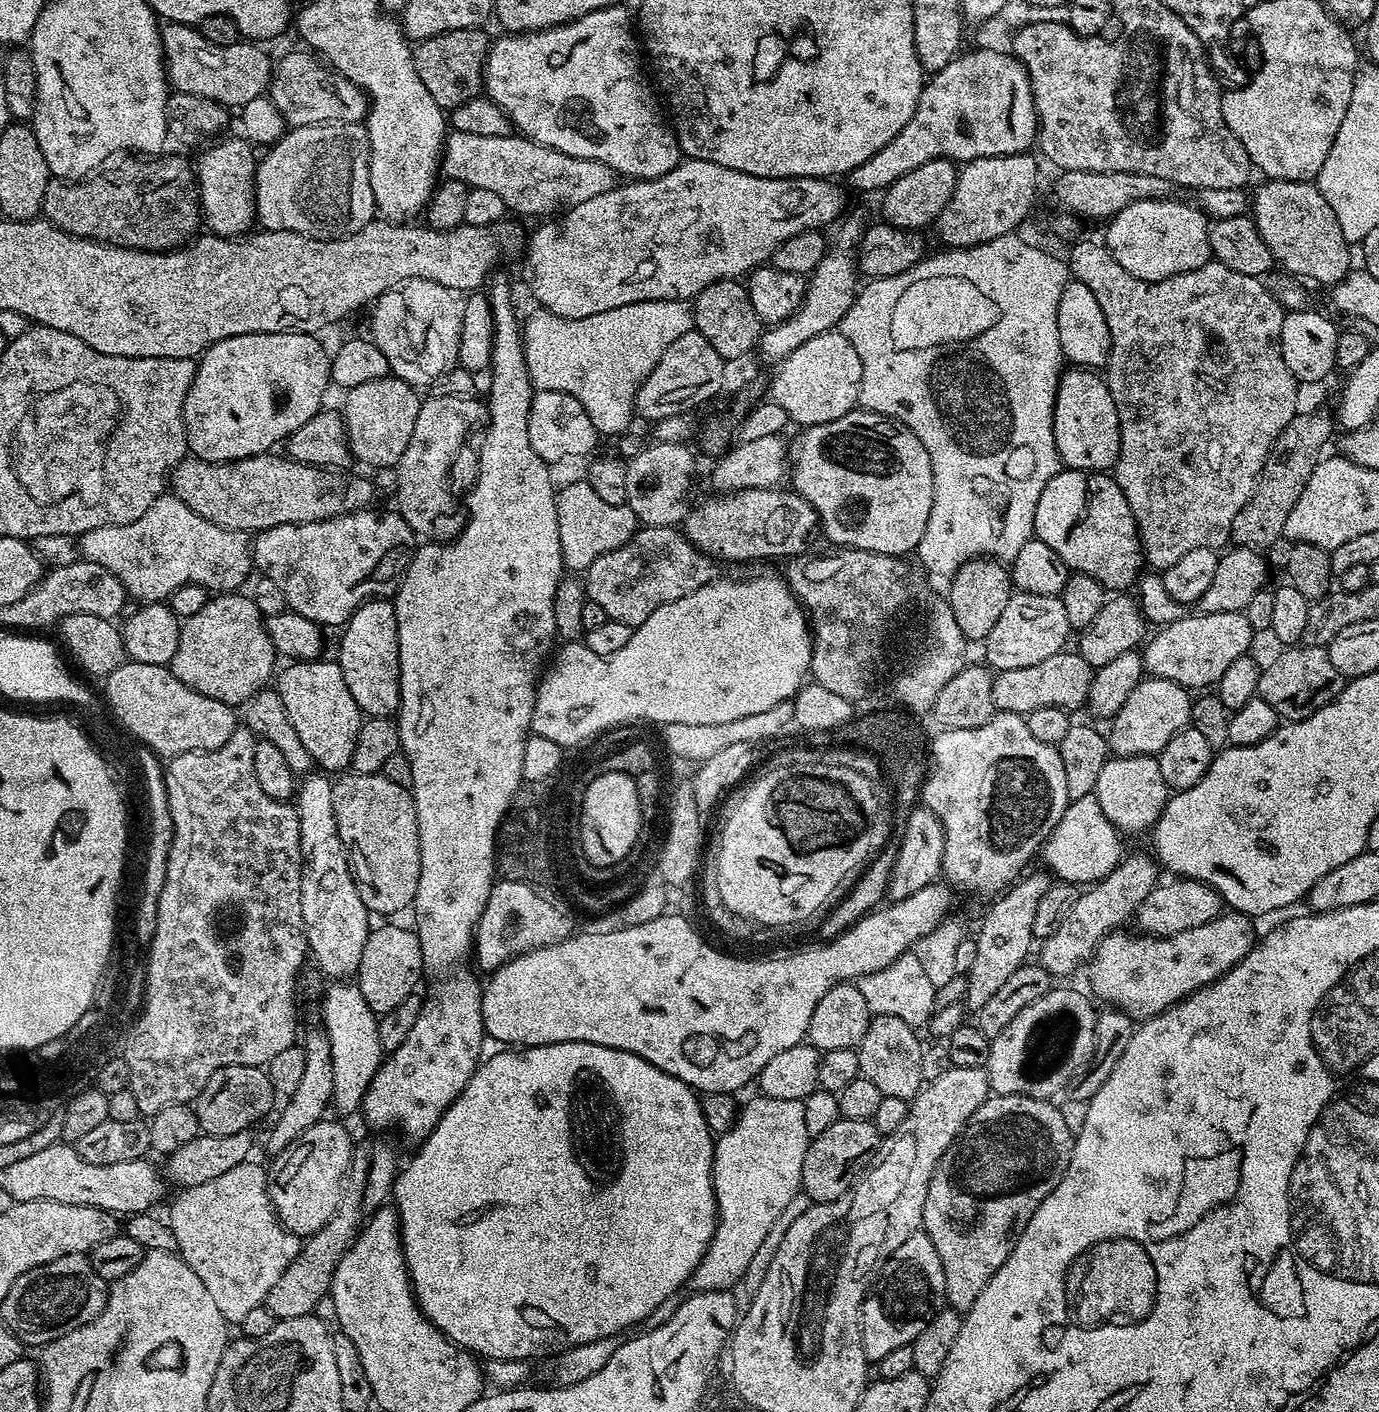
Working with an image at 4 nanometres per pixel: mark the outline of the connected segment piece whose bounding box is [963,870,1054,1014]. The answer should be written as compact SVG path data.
M1039 871L1021 875L1003 895L989 903L993 904L980 920L980 929L974 933L978 951L974 953L974 962L966 974L968 992L963 999L969 1013L975 1014L982 1006L986 1006L993 994L1012 977L1014 970L1018 970L1029 959L1028 951L1032 944L1034 948L1034 913L1038 910L1042 894L1046 894L1048 887L1054 883L1047 871Z

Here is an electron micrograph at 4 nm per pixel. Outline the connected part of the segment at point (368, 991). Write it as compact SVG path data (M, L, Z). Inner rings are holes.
M384 922L381 928L373 927L371 931L368 933L368 937L366 938L366 946L362 946L362 962L358 966L358 970L356 971L354 977L354 983L357 988L360 989L360 996L362 998L366 998L366 1006L370 1006L370 1010L377 1014L383 1014L385 1012L389 1012L390 1010L394 1010L400 1003L405 1000L407 996L413 995L417 991L416 983L420 980L420 975L423 977L425 975L426 969L424 967L424 963L422 962L422 946L418 942L418 938L416 937L415 931L411 927L403 928L400 924L388 924L392 922Z

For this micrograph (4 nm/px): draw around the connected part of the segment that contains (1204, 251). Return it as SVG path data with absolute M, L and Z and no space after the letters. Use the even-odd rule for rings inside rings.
M1143 200L1130 202L1118 215L1107 221L1108 229L1104 232L1102 243L1110 254L1114 254L1114 262L1122 266L1134 278L1142 278L1146 282L1162 282L1166 278L1174 278L1178 274L1186 274L1190 270L1198 270L1198 266L1206 266L1212 259L1212 247L1208 237L1209 217L1201 208L1188 200Z

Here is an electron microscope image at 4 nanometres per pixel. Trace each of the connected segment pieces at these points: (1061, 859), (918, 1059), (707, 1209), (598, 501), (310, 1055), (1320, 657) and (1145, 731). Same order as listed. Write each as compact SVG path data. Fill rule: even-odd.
M1095 795L1082 798L1079 802L1069 803L1068 809L1062 814L1058 826L1044 841L1042 849L1043 867L1057 881L1087 886L1110 874L1125 855L1126 849L1122 841L1122 833L1102 814L1102 806L1096 804Z
M873 1016L866 1034L862 1038L858 1054L860 1074L866 1077L884 1096L900 1098L910 1102L919 1094L925 1083L922 1078L922 1054L924 1048L918 1037L917 1029L912 1028L902 1018Z
M558 1042L557 1044L537 1044L523 1050L505 1050L498 1058L483 1061L476 1073L470 1078L468 1085L458 1094L458 1098L442 1114L438 1126L419 1145L416 1157L408 1165L399 1169L396 1184L392 1188L394 1207L400 1215L400 1237L404 1243L404 1261L408 1267L408 1277L412 1280L412 1292L416 1296L418 1306L424 1316L438 1331L452 1339L459 1348L465 1348L477 1357L489 1360L526 1360L535 1361L535 1356L548 1356L565 1352L568 1348L582 1346L586 1342L601 1340L607 1336L620 1336L627 1328L640 1324L655 1308L660 1308L680 1287L687 1285L692 1272L702 1262L712 1243L712 1235L716 1232L716 1191L712 1189L712 1154L714 1137L706 1126L706 1118L700 1109L701 1097L686 1082L658 1070L646 1058L638 1058L638 1054L630 1054L624 1050L614 1050L610 1046L598 1046L590 1042Z
M587 479L557 491L556 509L562 558L565 569L572 574L583 573L590 562L594 562L594 558L602 558L602 554L618 550L618 546L630 542L630 538L638 531L638 521L628 505L610 506L610 502L603 500L594 491L594 486L590 486Z
M316 1026L316 1028L310 1029L305 1038L303 1035L302 1038L302 1047L304 1053L306 1054L305 1059L305 1076L301 1077L301 1084L294 1090L294 1094L287 1097L287 1104L279 1118L278 1122L273 1126L267 1140L266 1140L266 1150L271 1157L275 1157L278 1153L281 1153L282 1150L286 1149L287 1146L290 1146L290 1143L297 1140L310 1126L317 1123L317 1121L323 1119L323 1116L327 1113L325 1112L326 1108L329 1109L331 1105L333 1086L334 1086L334 1070L332 1066L332 1054L330 1054L330 1044L327 1040L327 1036L324 1033L323 1027Z
M1288 646L1261 667L1256 694L1274 706L1281 721L1291 722L1310 718L1310 714L1322 710L1322 706L1332 704L1345 683L1346 677L1330 662L1327 648Z
M1148 676L1130 690L1122 710L1110 717L1112 729L1106 732L1109 749L1117 756L1156 756L1178 730L1189 727L1192 702L1189 689L1178 686L1178 682Z

